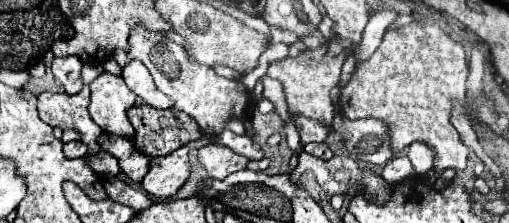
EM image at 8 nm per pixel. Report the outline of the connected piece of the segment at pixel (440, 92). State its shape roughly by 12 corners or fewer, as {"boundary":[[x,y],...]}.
{"boundary":[[433,22],[389,28],[341,90],[349,120],[391,126],[393,150],[463,170],[451,124],[465,50]]}

